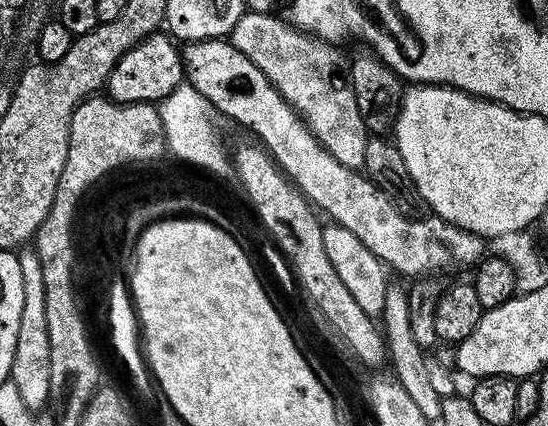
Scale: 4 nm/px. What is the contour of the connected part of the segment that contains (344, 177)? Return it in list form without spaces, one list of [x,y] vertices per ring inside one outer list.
[[[230,39],[193,40],[182,45],[181,53],[186,83],[195,87],[216,113],[219,111],[221,115],[228,116],[233,123],[248,128],[256,136],[254,139],[266,149],[268,155],[287,175],[288,180],[311,204],[324,217],[327,215],[328,221],[345,226],[345,230],[350,230],[355,237],[361,238],[361,242],[365,242],[365,246],[369,246],[369,250],[373,250],[375,257],[383,261],[392,273],[400,272],[403,276],[411,276],[410,278],[427,278],[432,274],[439,274],[435,272],[445,271],[446,268],[463,268],[466,264],[474,266],[483,259],[484,237],[458,228],[456,224],[450,224],[448,220],[434,214],[424,215],[417,220],[401,214],[401,210],[397,210],[397,206],[393,206],[393,202],[389,202],[389,198],[381,194],[381,190],[366,174],[342,165],[315,137],[305,120],[276,90],[274,84],[269,82],[262,70],[249,57],[241,54],[241,50],[237,50],[237,46],[233,46]]]

